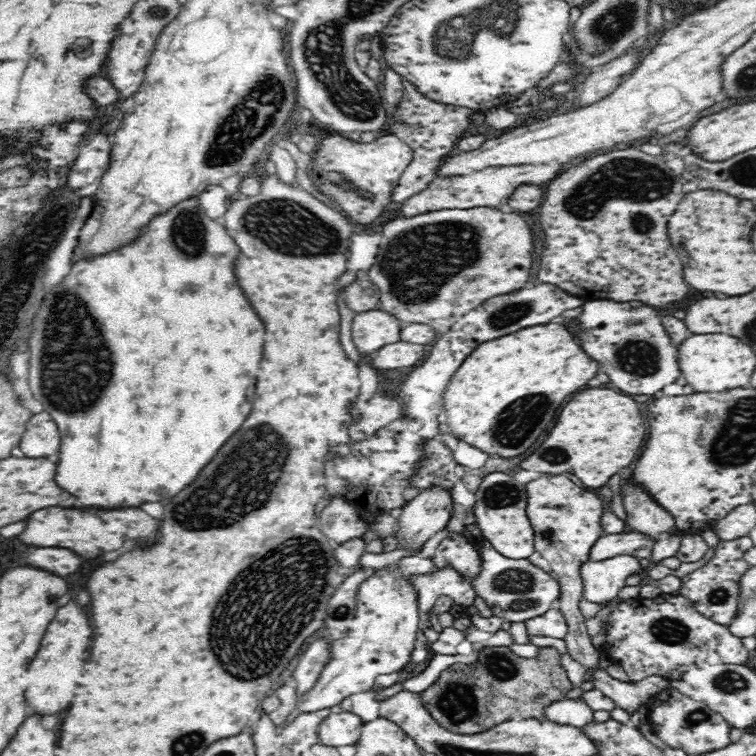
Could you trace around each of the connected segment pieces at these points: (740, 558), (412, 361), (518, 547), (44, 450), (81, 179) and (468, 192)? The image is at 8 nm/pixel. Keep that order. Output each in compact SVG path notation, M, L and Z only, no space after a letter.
M750 537L724 542L722 548L716 547L702 563L693 568L690 574L681 578L680 595L686 598L688 606L693 607L710 621L728 627L738 610L740 577L751 567L745 561L744 554L752 547Z
M406 341L385 344L382 348L368 354L374 368L384 368L384 370L396 370L396 368L406 368L406 366L416 366L426 358L424 345L412 344Z
M520 468L514 475L493 472L486 475L475 492L473 514L476 524L494 550L506 558L528 559L535 551L533 528L526 514L527 492L525 485L544 472L534 472Z
M48 412L33 414L25 425L26 430L19 442L19 446L23 452L26 452L26 456L30 456L30 458L34 458L34 456L50 456L50 454L58 452L61 434L56 422L52 420L52 416Z
M97 133L94 138L89 140L87 144L79 149L77 157L72 162L69 167L69 171L66 174L66 179L68 179L69 186L81 189L89 184L92 184L96 177L104 176L110 166L110 158L112 158L112 148L113 142L109 134Z
M524 164L524 166L490 166L482 170L474 170L468 175L452 177L436 177L420 194L415 194L401 203L402 214L405 217L418 216L442 209L473 209L481 206L498 206L502 198L508 198L515 188L522 183L538 183L546 186L560 173L568 168L566 164Z

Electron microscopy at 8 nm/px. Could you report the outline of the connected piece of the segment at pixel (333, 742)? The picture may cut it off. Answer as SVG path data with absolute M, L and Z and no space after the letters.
M352 711L330 713L320 721L317 736L326 746L351 748L360 739L362 723Z

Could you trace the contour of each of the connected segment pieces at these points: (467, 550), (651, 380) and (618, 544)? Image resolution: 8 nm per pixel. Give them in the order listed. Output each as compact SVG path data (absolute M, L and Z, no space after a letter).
M461 532L442 540L436 547L432 560L439 570L452 567L462 573L466 580L470 580L478 572L480 566L476 546L472 542L466 541Z
M610 299L585 301L580 315L578 338L582 348L606 364L614 388L628 394L656 394L680 378L676 346L660 322L662 312L642 301L616 302Z
M627 529L620 534L602 534L589 548L588 562L600 562L624 555L636 558L652 558L652 546L656 542L649 536Z

